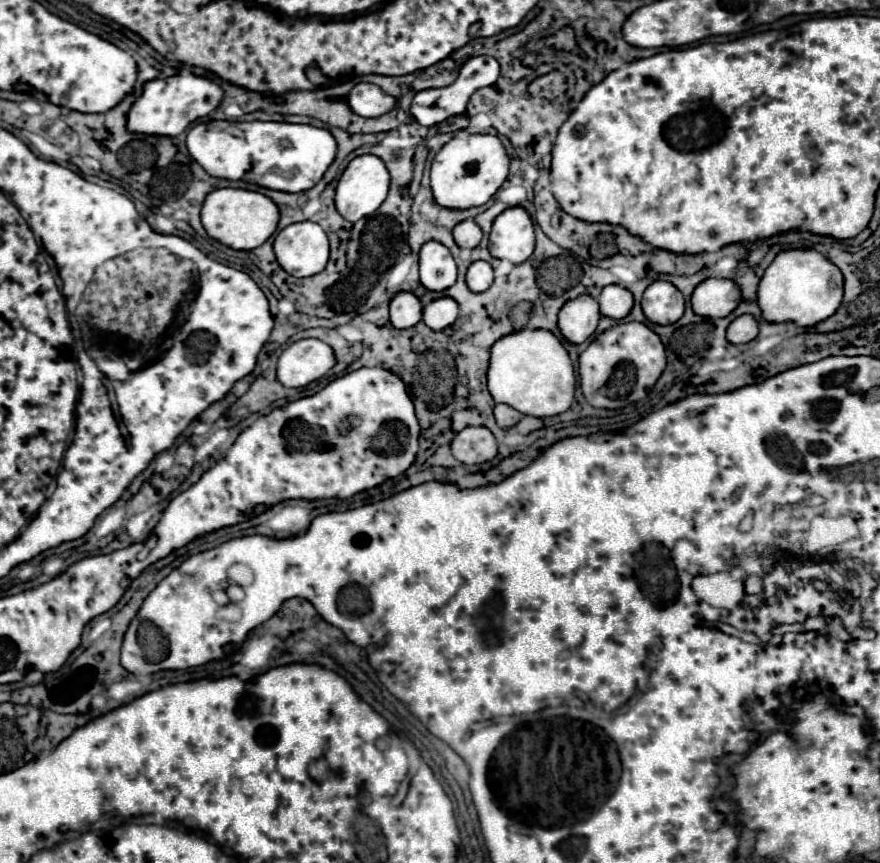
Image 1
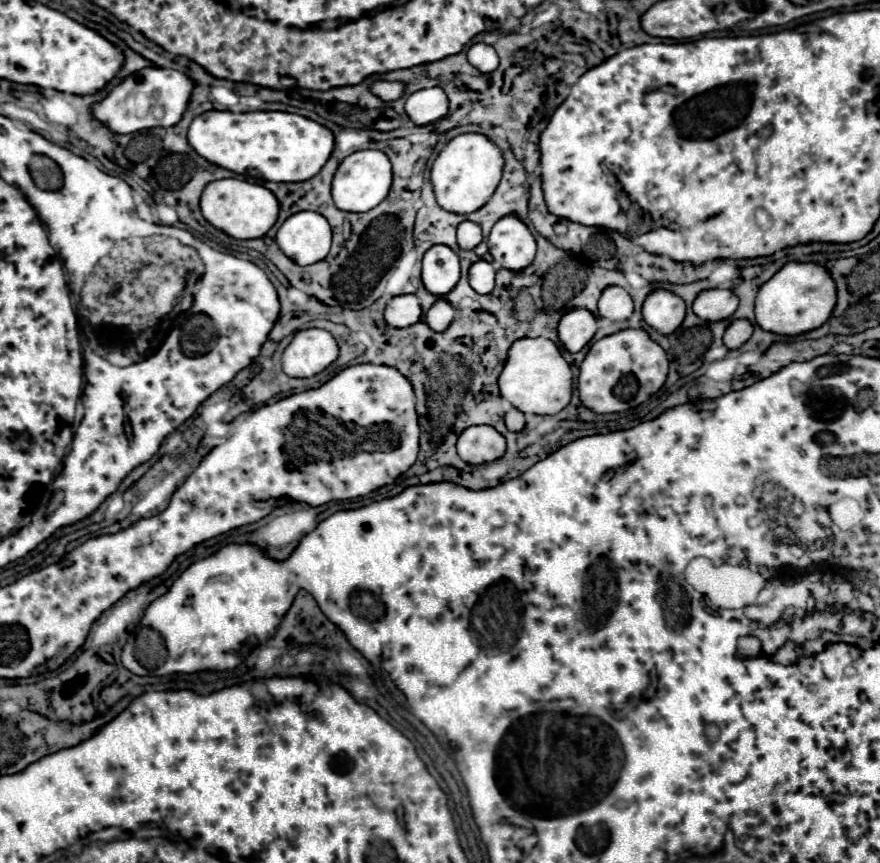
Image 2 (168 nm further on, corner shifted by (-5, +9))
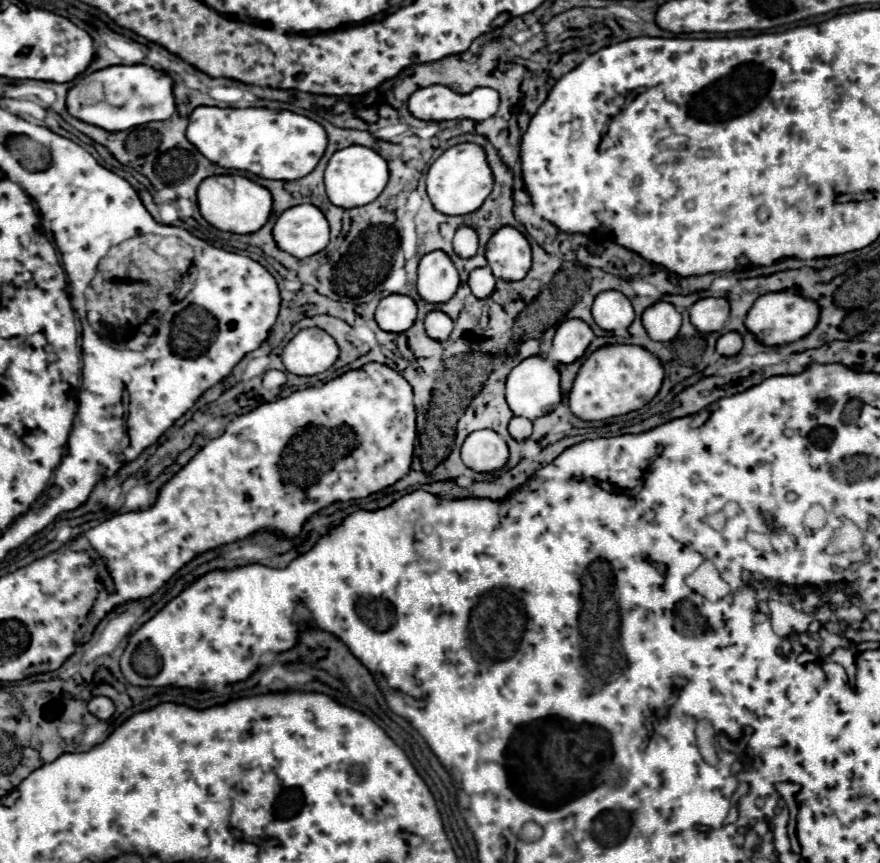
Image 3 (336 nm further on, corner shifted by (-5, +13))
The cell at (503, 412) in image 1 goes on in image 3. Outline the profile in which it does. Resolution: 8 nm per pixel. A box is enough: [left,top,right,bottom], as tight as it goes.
[508,416,532,440]

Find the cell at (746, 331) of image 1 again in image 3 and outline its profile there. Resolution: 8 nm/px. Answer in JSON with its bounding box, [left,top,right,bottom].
[716,332,742,356]

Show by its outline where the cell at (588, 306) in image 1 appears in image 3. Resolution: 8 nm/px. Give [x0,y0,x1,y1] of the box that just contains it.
[550,318,594,364]

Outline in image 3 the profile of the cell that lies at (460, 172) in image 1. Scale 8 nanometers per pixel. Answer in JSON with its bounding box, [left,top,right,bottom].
[426,142,494,216]

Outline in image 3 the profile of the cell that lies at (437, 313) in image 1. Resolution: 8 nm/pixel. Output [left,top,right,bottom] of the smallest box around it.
[424,310,452,340]

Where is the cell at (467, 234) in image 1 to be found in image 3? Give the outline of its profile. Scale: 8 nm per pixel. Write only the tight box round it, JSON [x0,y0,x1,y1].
[454,226,478,258]

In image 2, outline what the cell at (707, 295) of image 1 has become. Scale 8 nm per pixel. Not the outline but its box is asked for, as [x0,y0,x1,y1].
[692,290,738,322]

